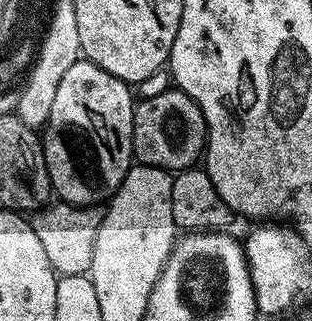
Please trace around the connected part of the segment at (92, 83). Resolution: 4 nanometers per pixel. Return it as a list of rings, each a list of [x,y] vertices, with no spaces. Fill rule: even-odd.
[[[85,59],[72,63],[64,79],[60,79],[60,88],[57,89],[56,99],[52,103],[52,113],[48,115],[40,133],[40,144],[50,176],[51,190],[63,202],[76,206],[101,206],[109,202],[126,178],[134,155],[132,135],[136,97],[130,94],[130,89],[131,86],[127,82],[108,75],[108,71]]]

